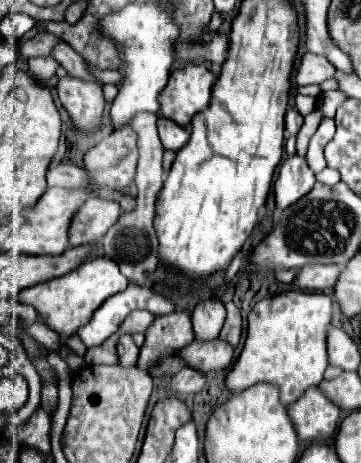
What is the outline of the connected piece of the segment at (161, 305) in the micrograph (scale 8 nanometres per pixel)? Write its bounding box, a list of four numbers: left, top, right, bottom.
[76,283,174,347]

